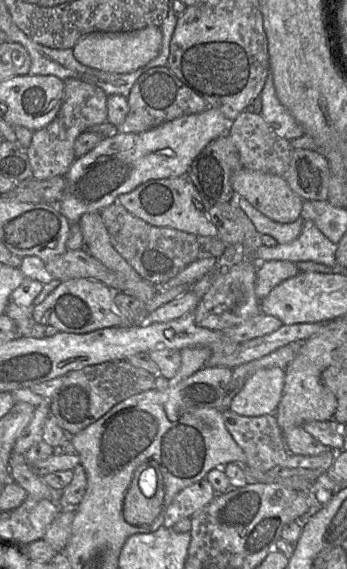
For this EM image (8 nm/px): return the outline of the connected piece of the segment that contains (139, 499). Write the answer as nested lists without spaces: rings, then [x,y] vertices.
[[[141,464],[134,472],[130,486],[125,494],[123,516],[133,526],[149,526],[161,511],[164,501],[164,482],[158,486],[153,497],[146,497],[140,489],[140,472],[145,469]]]

